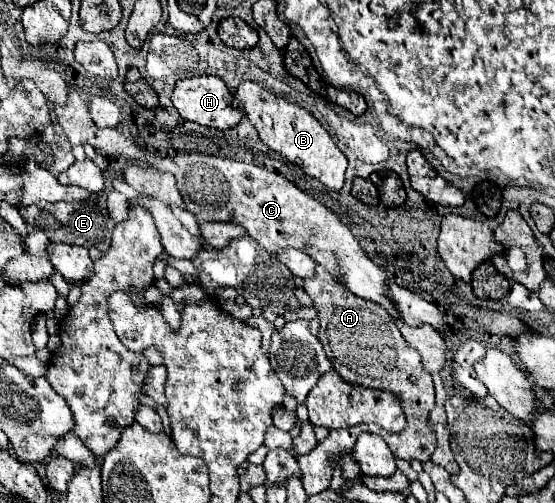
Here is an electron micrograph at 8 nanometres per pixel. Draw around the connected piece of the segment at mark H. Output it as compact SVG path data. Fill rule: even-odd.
M201 75L201 77L177 81L173 95L171 95L171 101L183 119L195 121L199 125L215 127L215 129L231 129L243 117L243 109L233 107L233 93L227 89L223 79L213 77L213 75Z

